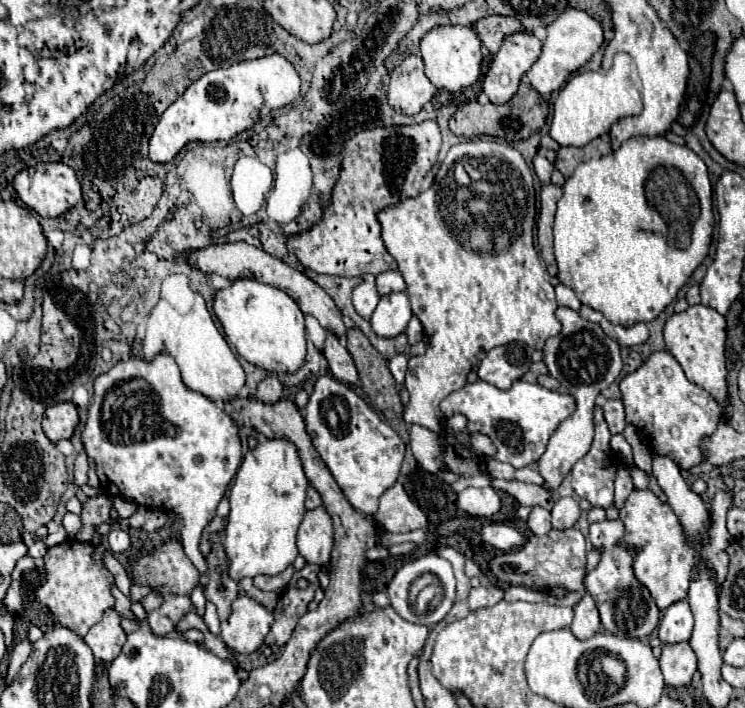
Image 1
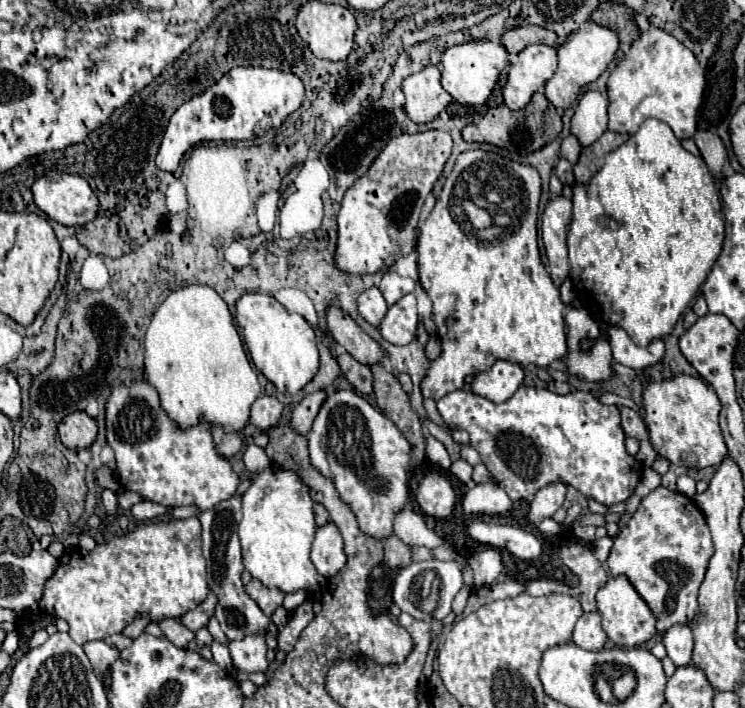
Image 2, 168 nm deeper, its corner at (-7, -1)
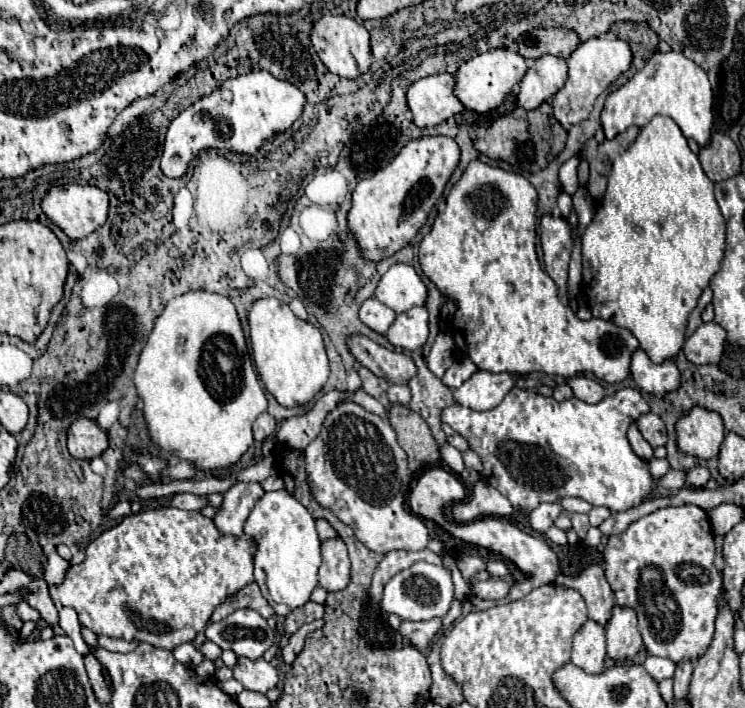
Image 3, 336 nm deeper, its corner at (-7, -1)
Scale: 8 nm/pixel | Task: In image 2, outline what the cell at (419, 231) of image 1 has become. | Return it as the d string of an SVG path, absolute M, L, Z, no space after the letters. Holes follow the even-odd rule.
M468 150L468 152L462 152L458 158L456 158L456 164L450 172L450 176L446 178L444 182L444 188L440 192L440 198L436 200L436 206L432 208L432 212L428 214L428 218L422 222L420 226L420 238L418 238L418 244L416 244L416 252L418 252L418 276L420 276L420 286L422 290L426 292L426 296L432 300L432 320L438 328L438 336L440 336L440 342L442 342L442 354L430 362L428 370L426 370L426 376L420 384L422 388L422 394L424 398L432 398L432 400L442 400L446 394L454 392L454 390L460 390L464 386L464 378L470 376L470 374L480 374L484 370L490 370L490 366L496 362L496 360L510 360L510 362L518 362L522 366L528 366L528 364L536 364L536 366L548 366L550 362L554 360L560 360L564 354L566 354L566 326L564 326L564 302L560 300L560 292L558 288L554 286L554 282L550 280L550 274L546 272L544 264L542 264L542 258L540 258L540 250L538 250L538 232L536 232L536 222L538 222L538 200L540 200L540 174L534 166L530 164L520 164L520 162L514 162L510 158L504 158L496 152L484 152L484 150ZM494 190L498 196L500 196L500 206L498 210L502 210L502 206L506 208L504 212L508 214L508 222L506 226L502 228L502 234L494 240L480 240L476 234L470 234L468 230L464 230L462 224L466 224L466 214L462 210L462 200L472 200L472 198L486 198L486 192Z

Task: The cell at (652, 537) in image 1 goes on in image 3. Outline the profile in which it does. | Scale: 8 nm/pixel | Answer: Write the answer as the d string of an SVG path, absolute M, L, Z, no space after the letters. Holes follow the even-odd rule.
M698 506L660 508L636 522L622 534L610 536L604 548L606 578L616 594L616 604L632 608L638 616L638 628L648 654L678 662L696 662L710 646L714 636L714 620L718 616L718 600L722 596L722 574L714 566L716 546L710 520Z

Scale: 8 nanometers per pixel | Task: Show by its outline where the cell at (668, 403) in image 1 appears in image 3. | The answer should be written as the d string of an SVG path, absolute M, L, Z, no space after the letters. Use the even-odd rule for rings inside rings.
M690 410L690 414L676 424L676 440L678 448L686 454L700 460L714 458L724 440L722 418L710 414L710 410Z

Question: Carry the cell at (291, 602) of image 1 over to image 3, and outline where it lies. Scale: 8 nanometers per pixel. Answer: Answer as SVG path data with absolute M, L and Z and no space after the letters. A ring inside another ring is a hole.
M314 620L314 622L310 622L310 624L304 624L304 626L288 640L288 644L282 648L282 658L284 658L284 662L286 662L286 664L292 664L292 662L296 660L296 656L302 652L304 642L306 642L306 636L308 636L310 632L322 628L322 626L324 626L324 620Z

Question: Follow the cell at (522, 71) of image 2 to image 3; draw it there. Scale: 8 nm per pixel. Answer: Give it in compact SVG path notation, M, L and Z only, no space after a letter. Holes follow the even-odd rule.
M538 58L520 82L518 104L526 110L536 110L542 102L548 102L566 84L566 78L568 64L564 58Z

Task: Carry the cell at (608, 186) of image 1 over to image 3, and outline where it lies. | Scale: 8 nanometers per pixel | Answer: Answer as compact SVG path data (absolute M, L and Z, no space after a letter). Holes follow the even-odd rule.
M654 116L638 134L638 138L634 140L634 144L626 150L626 154L622 154L620 158L614 160L612 172L608 176L608 188L606 194L596 210L596 216L592 218L590 226L586 228L584 236L582 236L582 290L588 298L588 306L594 318L602 318L608 322L614 322L616 326L628 328L640 342L640 348L648 354L648 358L654 364L662 364L666 360L676 360L682 344L684 344L684 332L686 332L686 324L688 324L688 314L696 308L698 298L702 294L702 290L710 284L712 276L718 272L718 266L722 262L722 250L726 246L726 222L720 214L720 208L716 204L714 198L714 184L708 180L708 176L704 174L698 156L688 148L686 138L682 136L678 124L668 118L668 116Z

